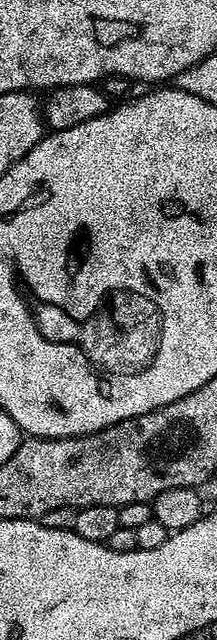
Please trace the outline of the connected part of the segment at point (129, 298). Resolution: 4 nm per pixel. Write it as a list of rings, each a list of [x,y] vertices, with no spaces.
[[[112,285],[112,289],[104,289],[104,293],[96,297],[96,305],[92,305],[84,317],[76,317],[76,313],[68,313],[64,305],[56,305],[56,301],[40,297],[36,289],[27,289],[24,309],[28,309],[28,321],[32,321],[36,337],[40,337],[44,345],[64,345],[64,349],[80,353],[80,361],[88,365],[88,373],[92,373],[96,381],[116,381],[116,377],[144,377],[144,373],[148,373],[148,369],[156,369],[156,361],[160,361],[160,349],[164,349],[164,305],[160,305],[160,293],[144,293],[144,289]]]

